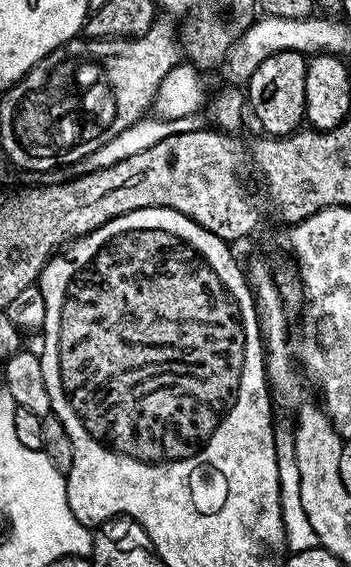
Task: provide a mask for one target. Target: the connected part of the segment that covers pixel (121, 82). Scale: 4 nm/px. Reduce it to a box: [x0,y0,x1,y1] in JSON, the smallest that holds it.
[74,17,182,135]

